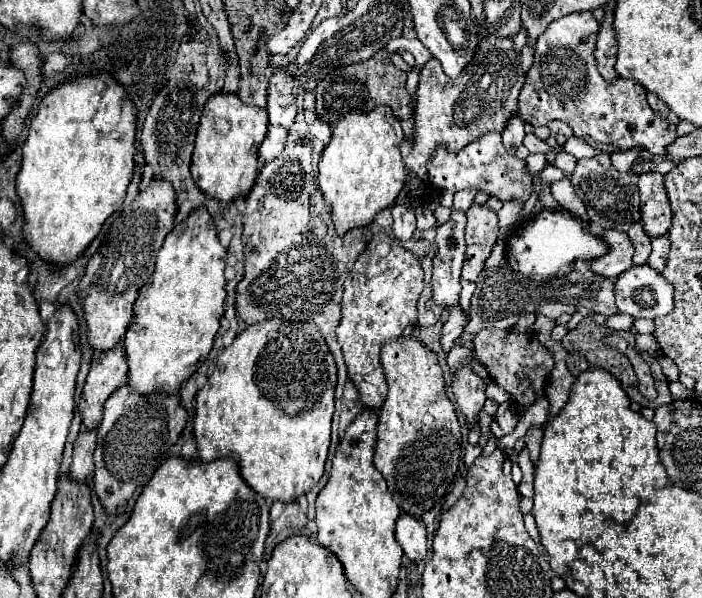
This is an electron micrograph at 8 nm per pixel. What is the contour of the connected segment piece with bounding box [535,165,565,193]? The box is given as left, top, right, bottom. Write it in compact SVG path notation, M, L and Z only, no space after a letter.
M547 165L537 177L535 177L535 187L537 187L537 193L541 193L541 189L547 185L547 183L555 183L559 179L563 179L565 173L561 169L557 169L555 165Z

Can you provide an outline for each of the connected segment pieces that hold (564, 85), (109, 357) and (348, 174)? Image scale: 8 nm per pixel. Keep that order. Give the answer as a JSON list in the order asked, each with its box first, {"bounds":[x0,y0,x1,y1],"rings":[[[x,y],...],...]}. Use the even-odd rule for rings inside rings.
[{"bounds":[519,11,677,155],"rings":[[[591,11],[569,13],[547,27],[547,31],[535,43],[535,61],[531,69],[527,71],[525,85],[521,87],[521,93],[519,93],[519,113],[523,121],[531,123],[533,127],[539,127],[559,119],[559,121],[565,121],[577,137],[591,137],[597,143],[613,145],[621,151],[643,147],[645,151],[653,155],[665,155],[667,145],[671,145],[677,139],[675,125],[659,119],[653,113],[653,109],[647,103],[645,89],[639,85],[639,81],[617,77],[613,83],[609,83],[599,75],[597,63],[593,57],[597,33],[599,33],[599,23]]]},{"bounds":[79,343,127,429],"rings":[[[117,343],[113,349],[97,355],[87,375],[83,395],[79,401],[79,411],[83,415],[83,425],[87,429],[99,425],[107,397],[113,391],[117,391],[125,381],[127,381],[125,349],[123,343]]]},{"bounds":[317,105,405,235],"rings":[[[379,105],[369,113],[349,113],[347,117],[337,121],[331,141],[321,153],[317,181],[325,201],[331,201],[335,231],[339,235],[347,233],[353,227],[369,225],[381,209],[391,207],[391,203],[397,199],[399,191],[405,185],[405,165],[399,151],[399,145],[403,139],[405,139],[405,133],[401,129],[401,121],[393,115],[393,111],[387,105]]]}]

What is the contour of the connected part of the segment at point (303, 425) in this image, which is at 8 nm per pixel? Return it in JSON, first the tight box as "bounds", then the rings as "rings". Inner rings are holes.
{"bounds":[193,315,337,501],"rings":[[[275,315],[261,323],[249,325],[219,353],[213,373],[209,375],[205,387],[197,393],[193,433],[197,439],[199,459],[235,459],[241,467],[243,479],[259,495],[269,501],[295,501],[299,495],[311,491],[323,475],[331,435],[335,385],[337,367],[317,325]]]}

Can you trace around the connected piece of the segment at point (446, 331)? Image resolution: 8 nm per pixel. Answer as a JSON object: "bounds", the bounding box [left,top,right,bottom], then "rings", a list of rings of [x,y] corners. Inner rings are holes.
{"bounds":[441,305,467,351],"rings":[[[461,305],[449,307],[449,319],[443,325],[443,337],[441,337],[441,345],[443,345],[445,351],[449,351],[453,341],[463,335],[465,325],[467,325],[467,317],[465,317]]]}

